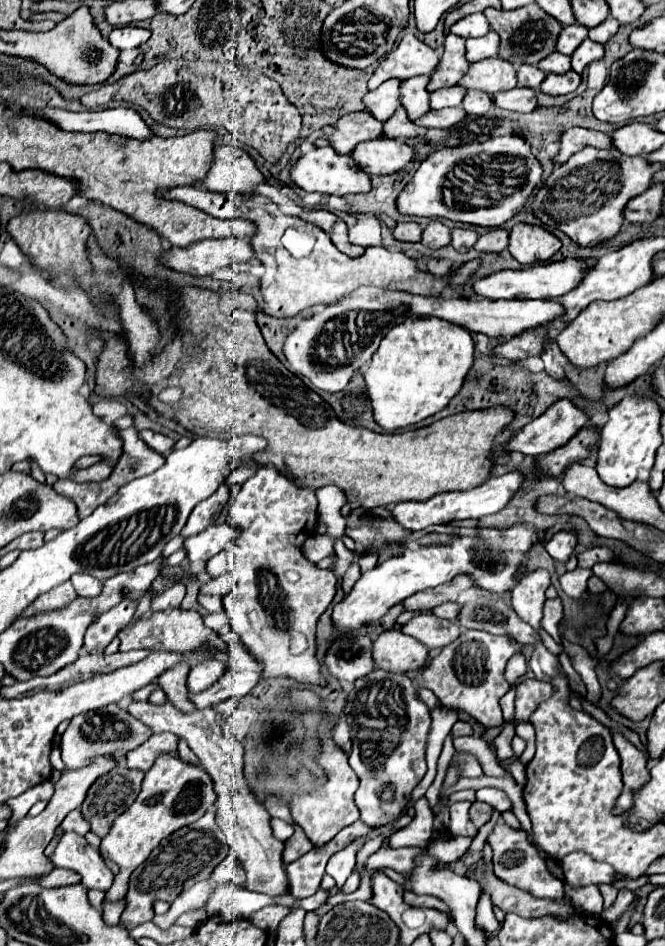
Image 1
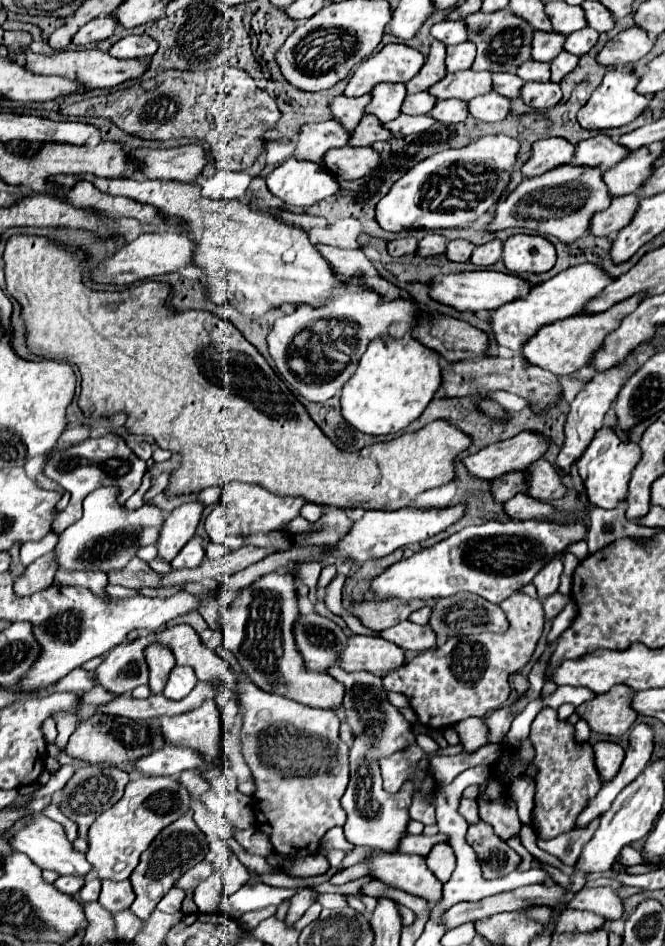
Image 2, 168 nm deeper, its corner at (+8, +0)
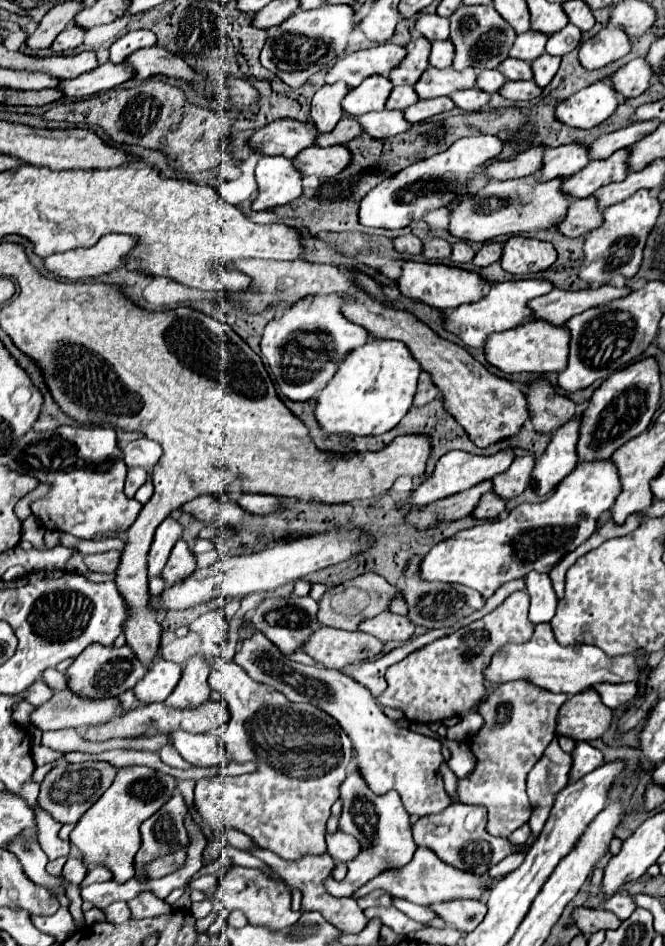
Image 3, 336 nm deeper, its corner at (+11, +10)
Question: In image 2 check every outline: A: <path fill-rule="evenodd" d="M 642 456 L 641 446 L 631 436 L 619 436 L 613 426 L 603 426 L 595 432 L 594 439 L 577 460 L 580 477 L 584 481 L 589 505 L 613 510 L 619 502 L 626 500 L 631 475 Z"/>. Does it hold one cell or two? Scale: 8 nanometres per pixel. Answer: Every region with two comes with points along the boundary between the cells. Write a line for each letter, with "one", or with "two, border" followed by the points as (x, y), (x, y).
A: one

